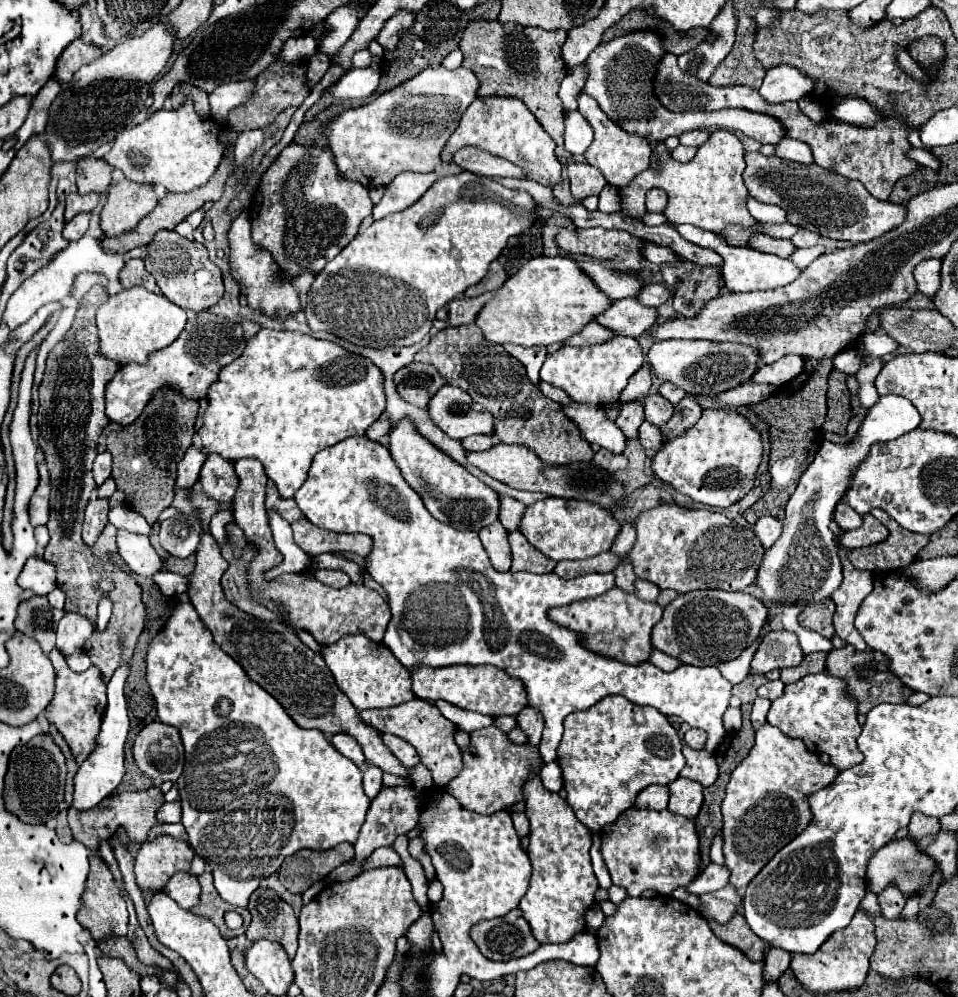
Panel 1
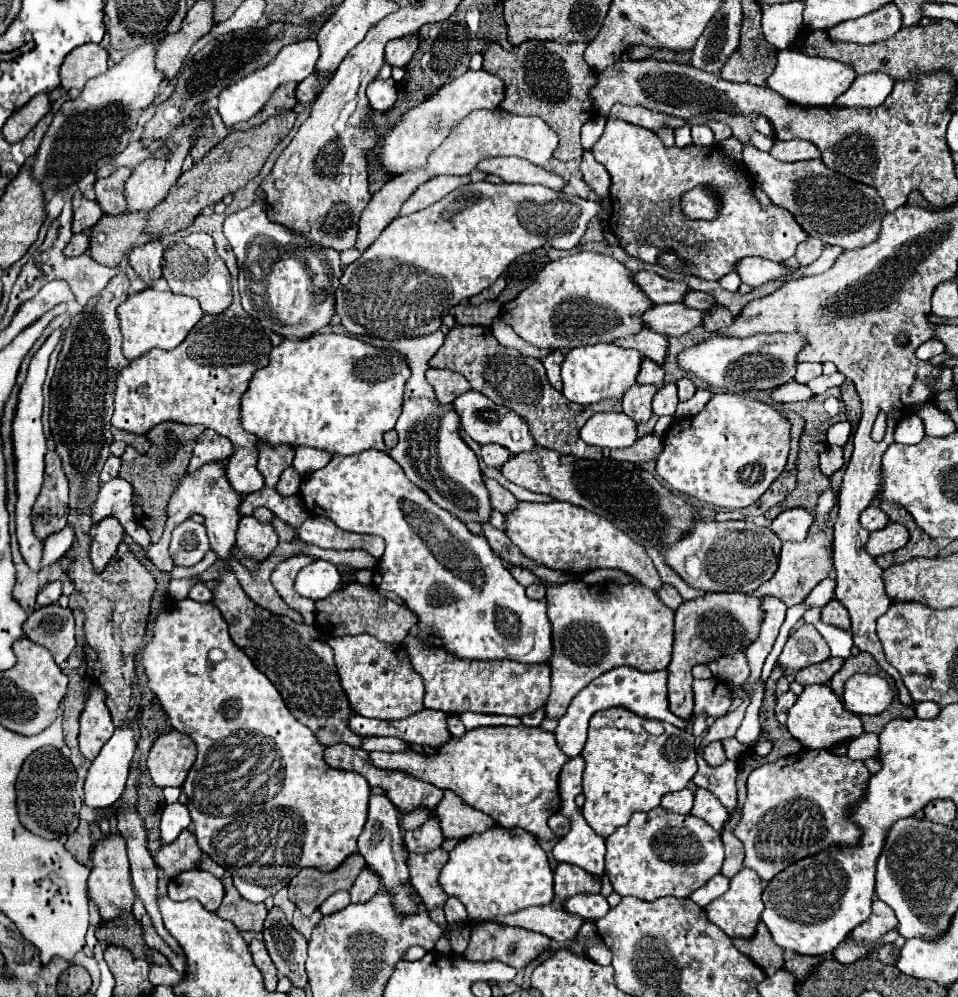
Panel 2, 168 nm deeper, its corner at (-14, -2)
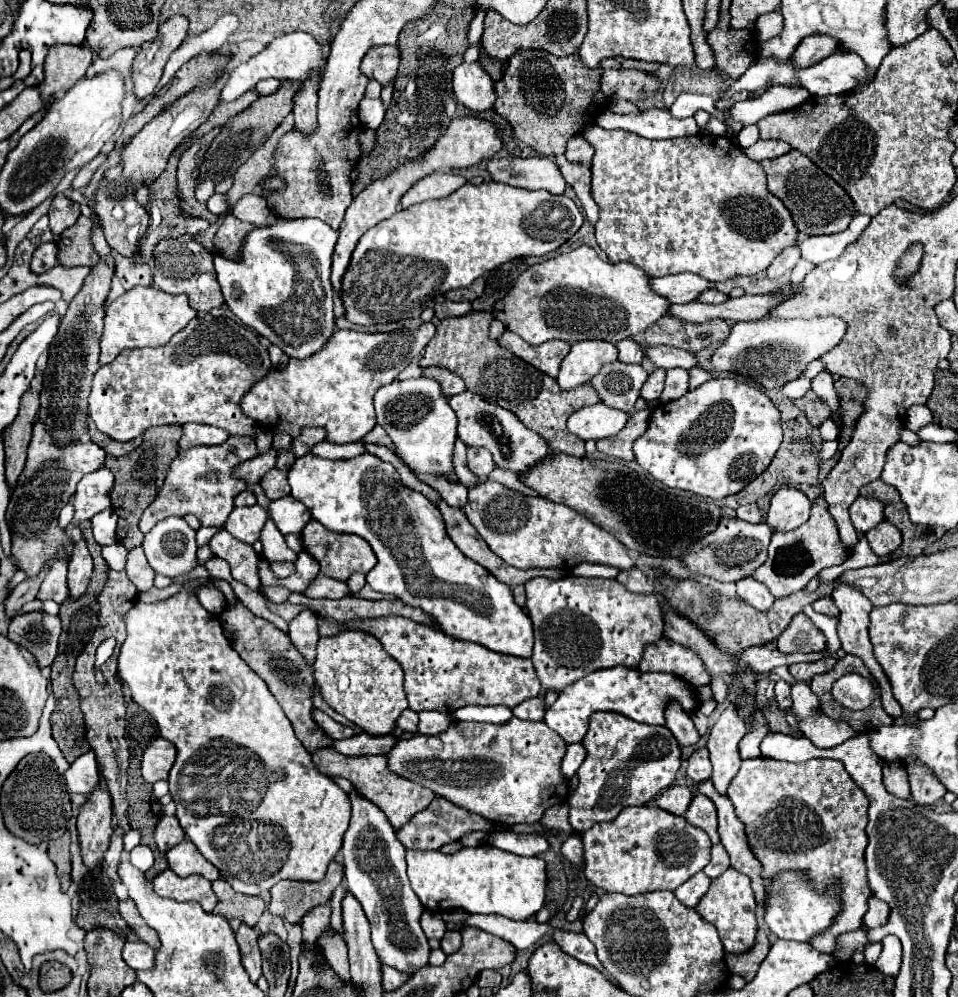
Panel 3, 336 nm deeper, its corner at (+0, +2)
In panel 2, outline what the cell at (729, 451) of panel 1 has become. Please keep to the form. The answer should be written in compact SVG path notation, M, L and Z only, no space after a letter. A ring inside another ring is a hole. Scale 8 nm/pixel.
M718 393L696 417L676 419L674 425L664 435L664 451L656 459L656 473L676 491L690 495L698 501L712 503L724 509L742 509L754 505L772 481L782 473L790 451L790 425L788 421L770 405L760 401Z

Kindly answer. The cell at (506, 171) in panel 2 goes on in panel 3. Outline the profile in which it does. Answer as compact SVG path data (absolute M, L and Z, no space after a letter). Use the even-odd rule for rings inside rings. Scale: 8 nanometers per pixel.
M500 157L488 163L488 171L494 181L514 185L520 189L544 189L554 195L562 195L566 181L558 165L548 157Z

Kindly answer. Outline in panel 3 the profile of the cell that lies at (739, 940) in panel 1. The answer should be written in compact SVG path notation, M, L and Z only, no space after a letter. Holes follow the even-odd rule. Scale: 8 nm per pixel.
M760 919L758 925L758 937L756 937L756 945L754 949L750 949L750 953L742 953L742 955L726 955L724 963L728 967L730 973L736 973L740 977L748 981L754 979L754 973L758 971L758 967L762 965L762 961L766 959L770 951L770 941L768 941L768 927L766 923Z

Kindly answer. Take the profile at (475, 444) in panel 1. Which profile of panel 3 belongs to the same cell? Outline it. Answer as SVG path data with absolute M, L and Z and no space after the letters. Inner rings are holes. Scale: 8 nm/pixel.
M468 447L468 469L480 477L486 479L490 471L494 469L494 459L490 457L490 451L482 447Z

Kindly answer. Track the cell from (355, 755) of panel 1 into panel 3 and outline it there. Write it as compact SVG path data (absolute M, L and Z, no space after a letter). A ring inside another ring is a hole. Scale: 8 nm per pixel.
M512 717L508 723L464 723L452 721L450 727L436 735L414 735L410 739L400 739L398 745L388 753L390 771L406 777L414 783L424 785L436 795L460 805L472 813L478 813L494 823L516 825L516 823L538 823L546 809L560 805L568 795L568 779L560 771L562 757L566 753L566 741L558 737L542 721L522 721Z

